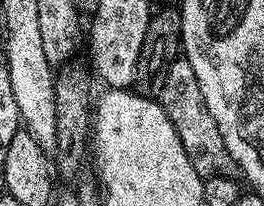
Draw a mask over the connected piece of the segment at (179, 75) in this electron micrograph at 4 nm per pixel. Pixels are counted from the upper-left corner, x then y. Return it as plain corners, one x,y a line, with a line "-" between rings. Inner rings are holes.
176,58
168,63
157,99
169,122
173,122
173,130
177,130
177,138
181,138
181,146
185,146
185,154
189,162
193,162
193,170
197,170
199,176
236,175
235,159
229,154
221,132
217,130
217,122
213,122
213,114
209,114
209,106
205,106
197,74
193,74
193,66
189,66
186,58

